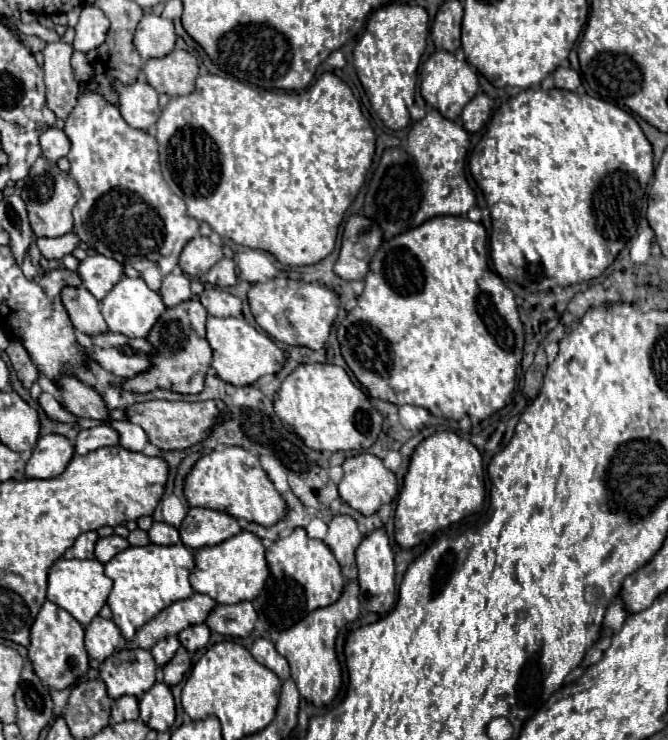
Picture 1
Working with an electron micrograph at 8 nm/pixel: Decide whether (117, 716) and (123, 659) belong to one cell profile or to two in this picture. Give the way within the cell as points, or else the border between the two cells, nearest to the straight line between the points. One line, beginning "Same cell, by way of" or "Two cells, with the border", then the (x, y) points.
Two cells, with the border (115, 699), (118, 699), (120, 698), (120, 696), (125, 695), (137, 696), (139, 699)

